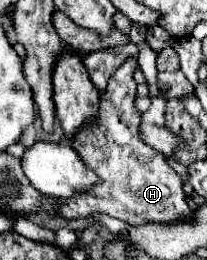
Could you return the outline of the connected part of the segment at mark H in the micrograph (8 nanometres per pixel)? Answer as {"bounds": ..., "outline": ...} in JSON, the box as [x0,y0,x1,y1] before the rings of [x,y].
{"bounds":[55,59,191,225],"outline":[[[127,59],[115,71],[115,75],[109,79],[109,87],[101,93],[101,111],[69,139],[69,145],[99,177],[99,183],[83,191],[81,195],[59,199],[59,205],[55,207],[55,213],[59,217],[77,219],[97,211],[121,219],[127,225],[141,225],[145,221],[161,223],[191,215],[191,209],[185,203],[181,175],[171,169],[167,155],[143,141],[139,127],[141,111],[135,107],[137,81],[133,79],[133,73],[137,69],[139,61]]]}

